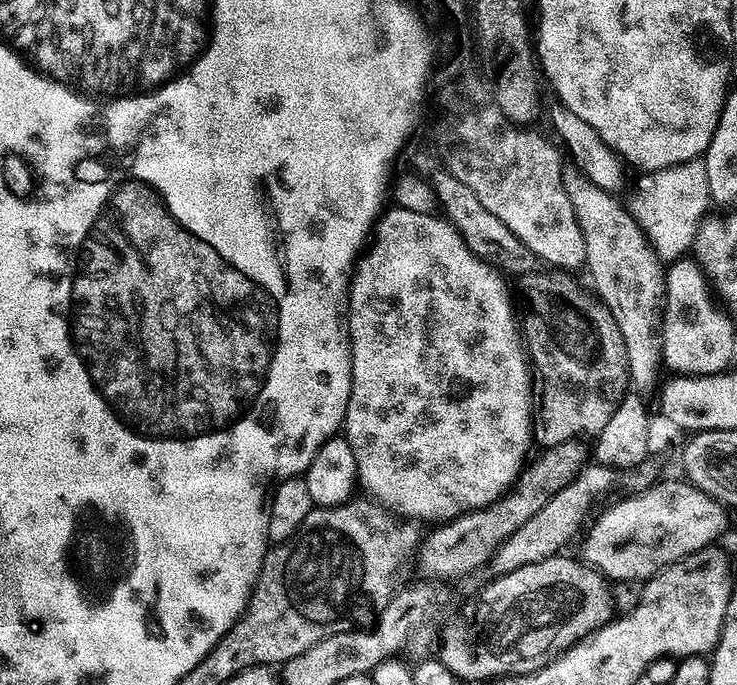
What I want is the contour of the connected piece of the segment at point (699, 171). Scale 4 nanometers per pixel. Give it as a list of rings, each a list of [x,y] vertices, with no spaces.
[[[696,157],[639,178],[630,203],[632,215],[662,261],[669,264],[681,259],[691,249],[699,223],[712,204],[704,160]]]

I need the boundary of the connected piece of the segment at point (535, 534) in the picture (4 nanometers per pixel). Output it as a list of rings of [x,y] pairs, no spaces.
[[[599,466],[581,468],[580,473],[574,478],[574,482],[570,482],[570,486],[558,490],[558,494],[551,496],[546,502],[546,506],[542,506],[542,510],[538,510],[538,514],[534,514],[534,518],[530,518],[526,522],[526,526],[514,530],[514,534],[510,534],[510,538],[496,549],[495,559],[500,560],[499,571],[501,573],[513,572],[527,564],[542,562],[546,558],[557,555],[561,550],[567,549],[564,547],[579,528],[580,522],[583,520],[584,514],[591,508],[592,502],[600,492],[606,492],[611,488],[612,476],[614,476],[614,472],[610,468]]]

